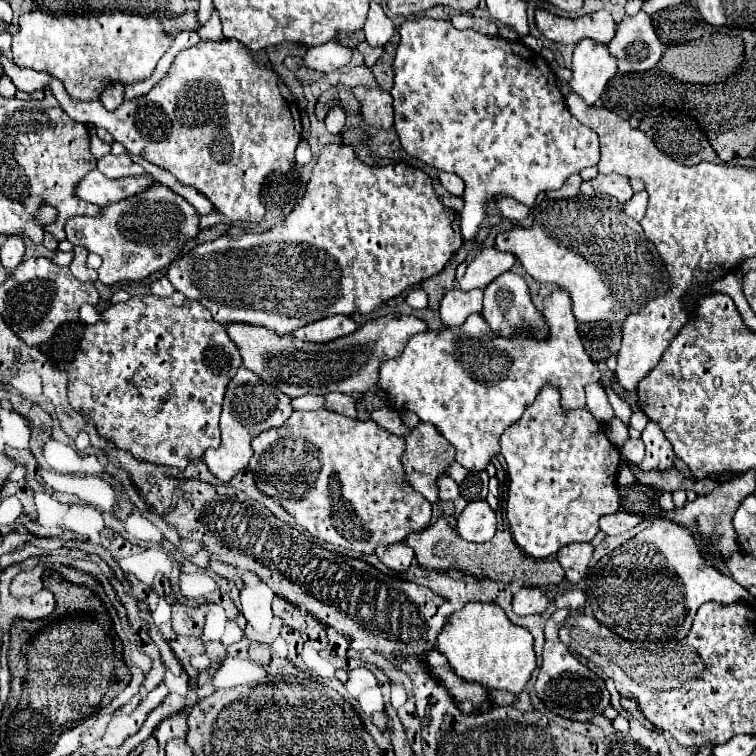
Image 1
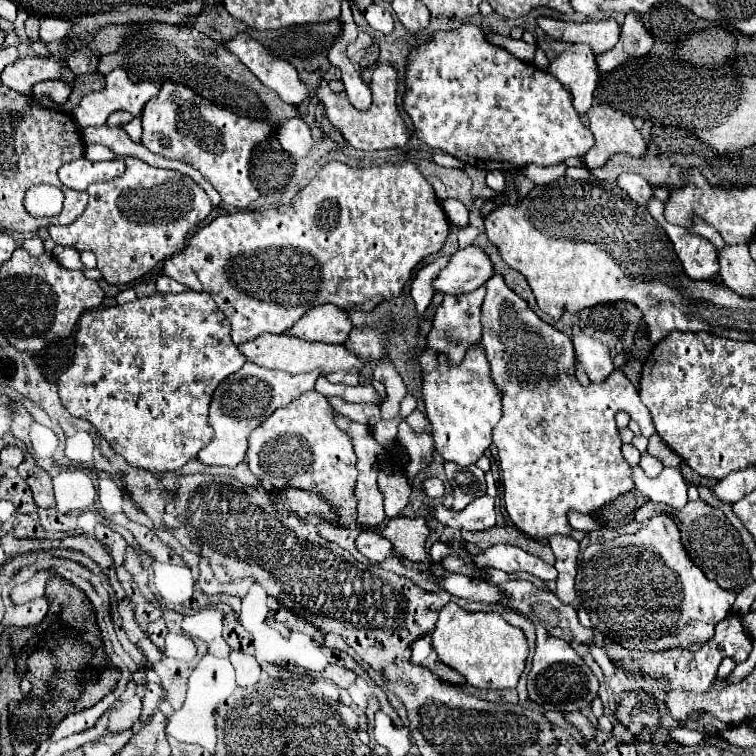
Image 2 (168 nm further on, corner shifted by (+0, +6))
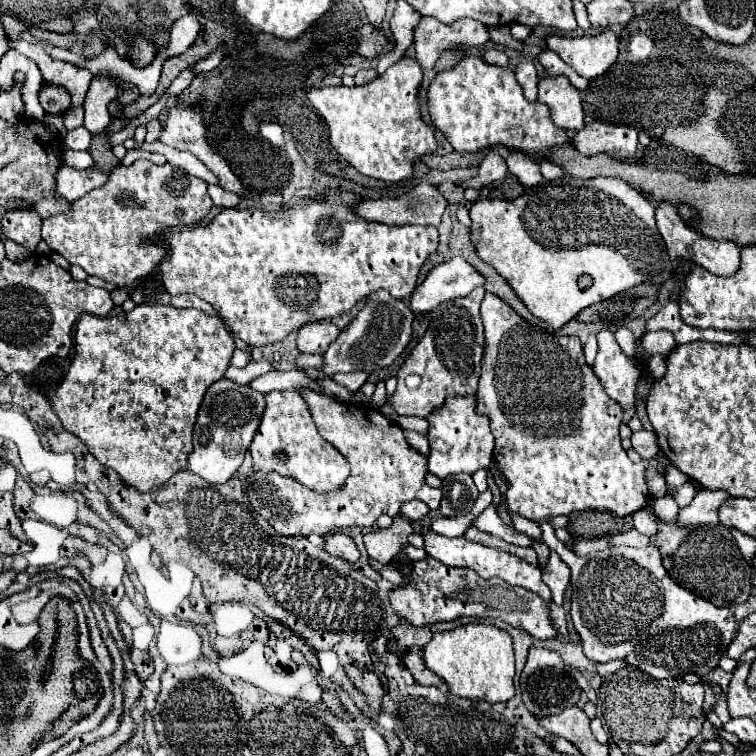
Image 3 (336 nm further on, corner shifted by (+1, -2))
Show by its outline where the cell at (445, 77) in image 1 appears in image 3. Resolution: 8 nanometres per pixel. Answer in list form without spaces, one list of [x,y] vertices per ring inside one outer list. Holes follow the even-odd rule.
[[[466,56],[454,68],[438,72],[434,76],[434,80],[428,88],[428,112],[432,118],[432,126],[436,130],[440,130],[444,134],[444,138],[448,140],[448,144],[460,154],[478,152],[478,150],[494,148],[494,146],[502,144],[514,152],[522,152],[526,156],[534,156],[534,158],[552,162],[554,148],[570,144],[566,130],[558,128],[550,120],[550,108],[546,108],[546,104],[542,104],[540,100],[528,102],[524,98],[524,90],[516,80],[514,70],[488,64],[476,56]]]

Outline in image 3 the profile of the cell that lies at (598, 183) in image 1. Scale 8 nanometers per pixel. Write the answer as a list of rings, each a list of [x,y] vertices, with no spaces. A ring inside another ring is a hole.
[[[658,204],[656,206],[656,226],[668,246],[668,254],[674,262],[674,266],[678,264],[678,258],[686,258],[702,268],[706,268],[708,272],[716,274],[716,276],[732,276],[734,272],[738,272],[740,268],[740,248],[734,242],[728,240],[712,240],[706,238],[690,228],[684,226],[684,222],[678,218],[678,212],[672,204]]]

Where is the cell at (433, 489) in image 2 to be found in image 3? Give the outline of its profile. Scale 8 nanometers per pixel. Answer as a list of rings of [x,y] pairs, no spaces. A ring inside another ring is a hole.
[[[302,392],[304,400],[310,406],[312,419],[321,436],[324,436],[328,442],[332,442],[350,462],[352,472],[346,480],[346,484],[342,486],[340,492],[330,492],[330,494],[314,494],[312,490],[308,490],[306,486],[298,484],[296,480],[278,476],[276,472],[254,472],[250,474],[244,482],[246,482],[246,494],[254,506],[256,512],[264,514],[264,508],[268,510],[268,522],[276,528],[278,534],[282,536],[310,536],[314,532],[320,532],[320,536],[326,536],[328,532],[336,532],[342,528],[352,528],[352,526],[360,526],[360,528],[370,528],[374,526],[374,522],[378,520],[380,514],[388,514],[388,516],[398,516],[402,504],[410,502],[410,500],[420,500],[424,504],[430,506],[430,510],[436,510],[440,506],[442,500],[442,490],[440,488],[430,488],[424,482],[424,474],[426,474],[426,460],[406,442],[406,438],[402,436],[402,430],[390,422],[386,416],[382,416],[378,410],[368,408],[368,406],[354,406],[350,402],[338,402],[334,398],[328,398],[324,394],[316,394],[316,392]]]

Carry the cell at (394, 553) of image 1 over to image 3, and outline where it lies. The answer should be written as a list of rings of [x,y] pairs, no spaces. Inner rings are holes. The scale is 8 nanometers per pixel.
[[[332,534],[332,536],[326,536],[326,550],[334,556],[340,556],[348,562],[358,562],[360,560],[360,550],[356,546],[356,542],[348,536],[348,534]]]

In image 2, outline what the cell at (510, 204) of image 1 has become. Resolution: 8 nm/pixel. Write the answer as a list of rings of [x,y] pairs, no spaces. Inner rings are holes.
[[[491,170],[489,174],[487,174],[487,186],[491,188],[491,190],[495,190],[495,192],[503,192],[505,190],[505,176],[503,176],[503,172],[501,170]]]

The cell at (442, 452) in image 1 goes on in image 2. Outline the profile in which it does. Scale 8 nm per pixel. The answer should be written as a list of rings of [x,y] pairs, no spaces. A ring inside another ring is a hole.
[[[413,410],[413,412],[405,418],[405,422],[407,422],[413,430],[417,430],[417,432],[423,432],[425,426],[427,426],[427,418],[425,418],[425,414],[423,414],[421,410]]]

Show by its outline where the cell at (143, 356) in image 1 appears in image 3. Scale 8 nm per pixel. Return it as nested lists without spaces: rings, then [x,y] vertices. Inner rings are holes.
[[[140,304],[136,306],[132,312],[118,312],[118,314],[108,314],[104,318],[98,318],[94,314],[82,314],[76,322],[76,332],[74,332],[74,360],[70,364],[70,370],[64,378],[64,382],[58,386],[58,390],[54,392],[52,398],[52,408],[58,414],[58,418],[62,420],[62,426],[76,434],[90,450],[90,454],[102,462],[104,466],[112,468],[114,472],[118,472],[122,476],[122,480],[134,488],[138,488],[140,492],[148,492],[154,486],[160,486],[164,482],[168,482],[178,470],[186,468],[186,460],[188,454],[192,452],[192,428],[196,424],[198,418],[198,408],[202,404],[202,396],[206,394],[206,388],[210,388],[210,384],[214,384],[214,380],[224,378],[226,370],[230,368],[230,360],[232,360],[232,352],[234,352],[234,340],[224,324],[224,320],[220,316],[210,316],[208,312],[198,312],[194,308],[174,308],[174,306],[164,306],[164,304]]]

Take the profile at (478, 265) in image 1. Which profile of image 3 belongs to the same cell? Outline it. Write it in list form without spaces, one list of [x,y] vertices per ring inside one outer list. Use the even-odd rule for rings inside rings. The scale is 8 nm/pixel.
[[[454,256],[452,260],[432,268],[426,280],[414,290],[412,312],[430,312],[442,302],[468,296],[474,288],[484,286],[484,282],[486,278],[472,264]]]

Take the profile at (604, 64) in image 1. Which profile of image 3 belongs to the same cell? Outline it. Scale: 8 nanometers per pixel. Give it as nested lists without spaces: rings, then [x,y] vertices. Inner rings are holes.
[[[546,76],[538,84],[538,100],[550,106],[556,126],[566,130],[584,128],[584,110],[578,88],[572,88],[566,76]]]

